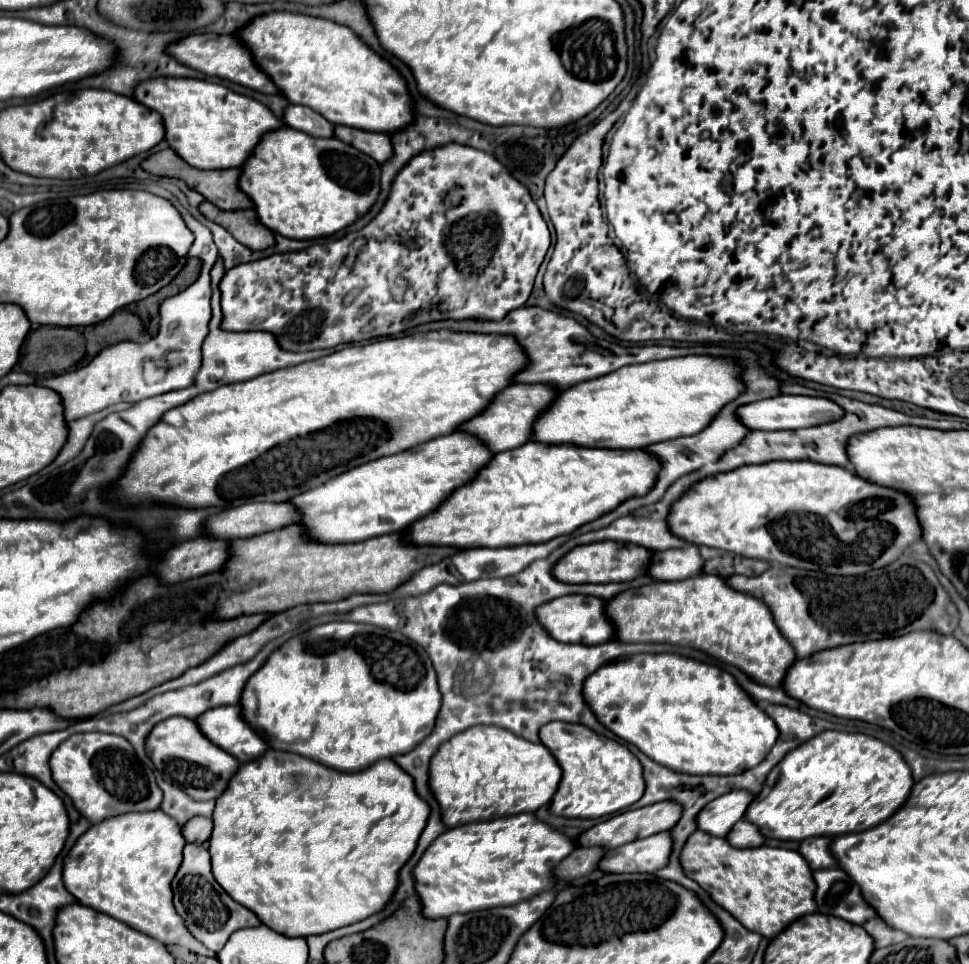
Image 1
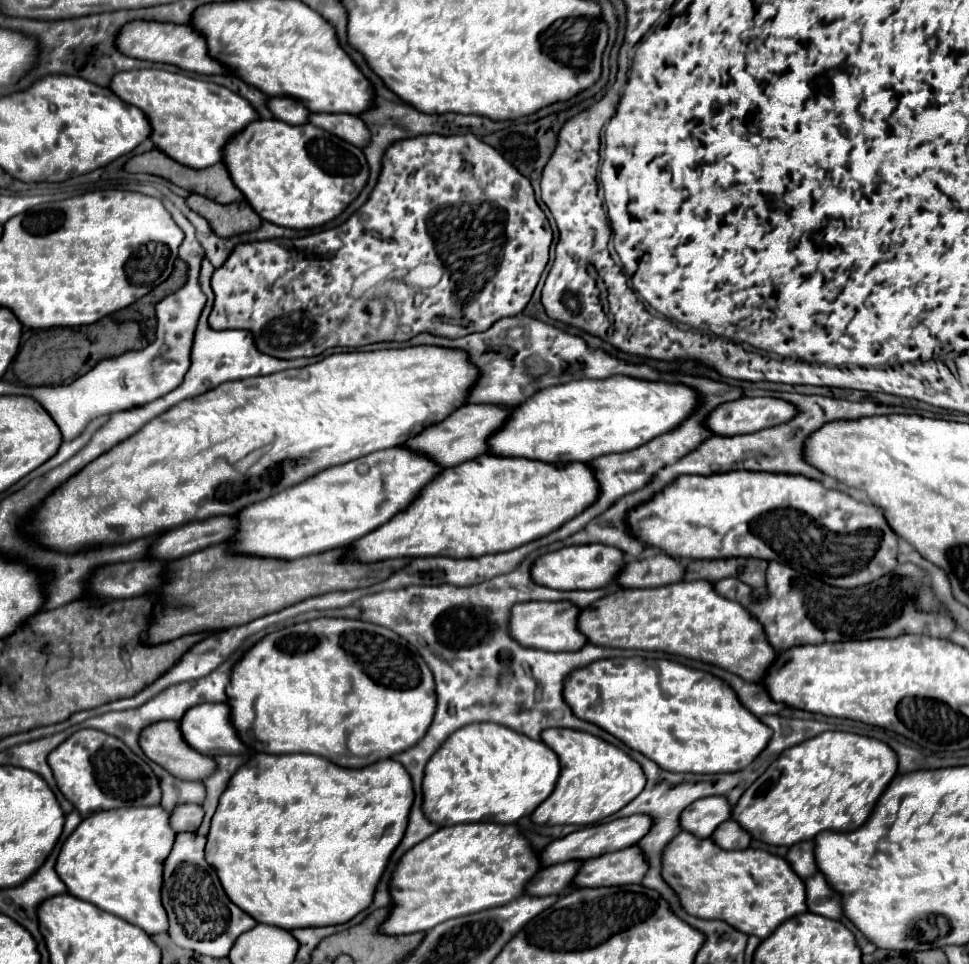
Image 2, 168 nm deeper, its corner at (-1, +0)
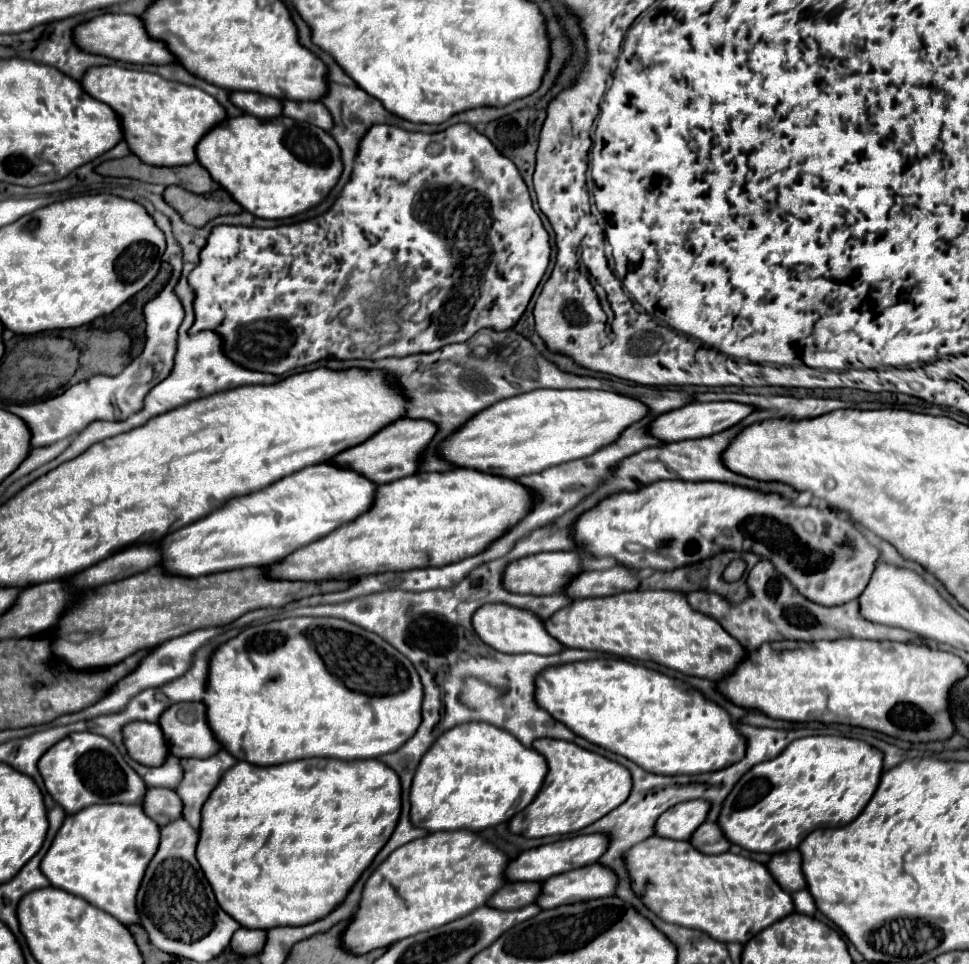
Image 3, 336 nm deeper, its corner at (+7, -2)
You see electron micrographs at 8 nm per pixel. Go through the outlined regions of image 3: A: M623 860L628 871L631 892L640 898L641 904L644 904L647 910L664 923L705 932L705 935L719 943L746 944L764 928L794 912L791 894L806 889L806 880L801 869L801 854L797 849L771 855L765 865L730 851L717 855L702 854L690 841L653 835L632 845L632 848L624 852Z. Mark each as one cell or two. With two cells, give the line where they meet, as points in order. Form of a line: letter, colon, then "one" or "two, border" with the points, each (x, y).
A: two, border (766, 865), (765, 867), (771, 876), (790, 895)

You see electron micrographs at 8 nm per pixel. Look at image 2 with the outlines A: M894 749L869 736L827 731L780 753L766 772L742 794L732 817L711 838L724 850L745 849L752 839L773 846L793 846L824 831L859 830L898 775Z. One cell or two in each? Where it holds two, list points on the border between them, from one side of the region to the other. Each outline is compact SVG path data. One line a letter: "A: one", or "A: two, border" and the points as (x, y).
A: two, border (731, 819), (734, 819), (752, 838)

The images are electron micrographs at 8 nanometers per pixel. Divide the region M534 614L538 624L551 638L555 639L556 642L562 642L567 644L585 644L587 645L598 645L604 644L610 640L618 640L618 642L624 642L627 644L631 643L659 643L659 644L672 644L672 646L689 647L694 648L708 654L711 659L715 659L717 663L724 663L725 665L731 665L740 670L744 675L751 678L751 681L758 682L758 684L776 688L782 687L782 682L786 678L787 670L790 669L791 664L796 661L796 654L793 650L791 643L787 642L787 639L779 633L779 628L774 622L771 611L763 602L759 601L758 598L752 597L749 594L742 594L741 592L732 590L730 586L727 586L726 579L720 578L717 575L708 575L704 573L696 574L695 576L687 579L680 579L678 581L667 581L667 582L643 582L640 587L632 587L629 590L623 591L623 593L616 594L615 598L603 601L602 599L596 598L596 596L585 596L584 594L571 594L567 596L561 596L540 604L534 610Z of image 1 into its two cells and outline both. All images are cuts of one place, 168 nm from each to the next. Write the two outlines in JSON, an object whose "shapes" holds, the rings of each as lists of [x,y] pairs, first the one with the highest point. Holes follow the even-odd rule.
{"shapes":[[[[699,573],[678,581],[645,581],[640,587],[629,588],[605,601],[604,616],[611,622],[614,639],[618,642],[672,644],[694,648],[708,654],[717,663],[736,667],[751,681],[772,688],[782,687],[787,670],[796,661],[791,643],[779,633],[769,608],[756,597],[732,590],[727,586],[726,579],[717,575]]],[[[571,594],[540,604],[534,610],[538,624],[556,642],[567,644],[598,645],[614,640],[614,628],[604,616],[605,601],[596,596]]]]}

